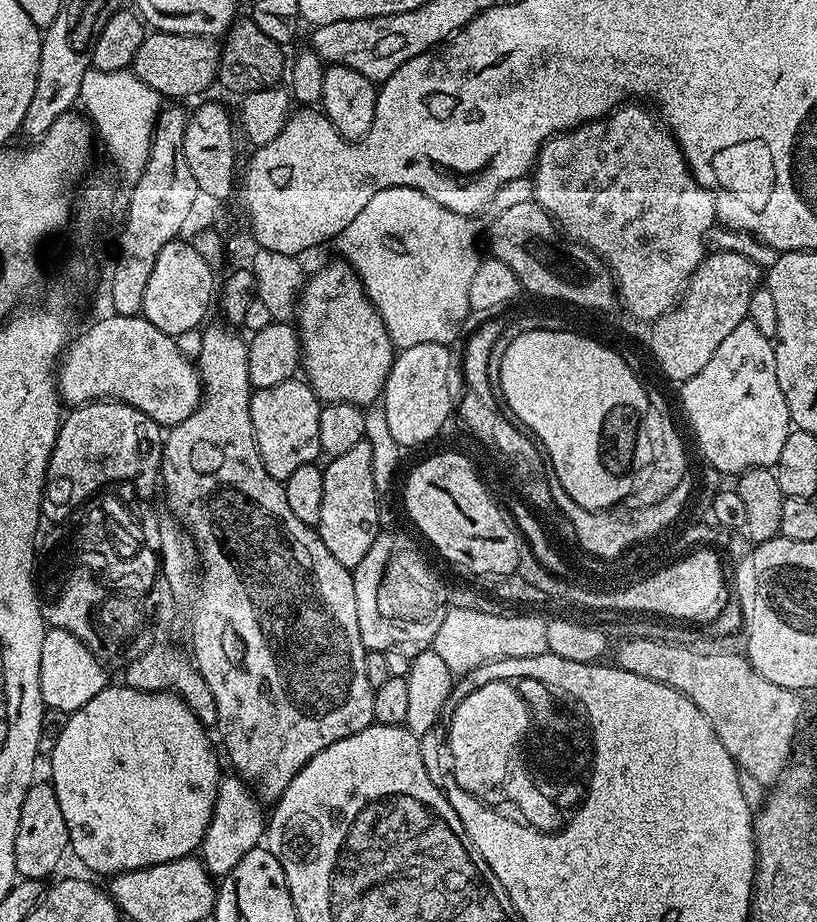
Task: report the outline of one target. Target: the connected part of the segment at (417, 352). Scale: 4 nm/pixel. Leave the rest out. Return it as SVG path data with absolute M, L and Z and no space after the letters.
M422 342L422 346L410 346L409 348L401 348L395 353L392 361L392 369L384 383L384 391L382 393L382 403L386 410L387 425L390 426L390 433L394 436L394 440L400 444L401 449L416 448L419 444L424 444L427 440L432 440L444 428L444 423L448 420L448 415L453 415L454 404L452 408L452 351L453 349L446 344L435 344L434 342Z

